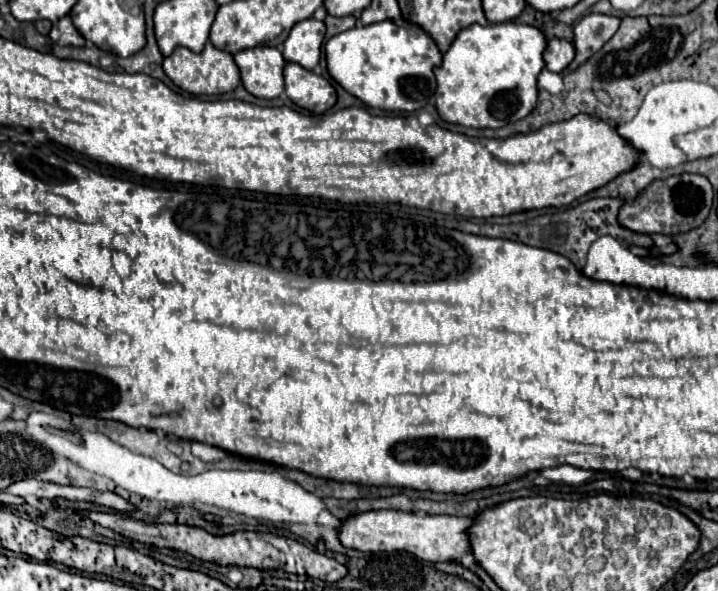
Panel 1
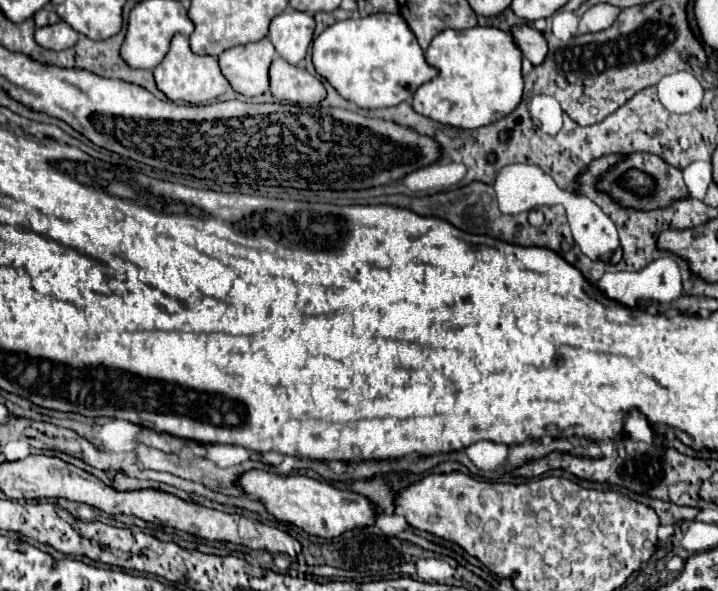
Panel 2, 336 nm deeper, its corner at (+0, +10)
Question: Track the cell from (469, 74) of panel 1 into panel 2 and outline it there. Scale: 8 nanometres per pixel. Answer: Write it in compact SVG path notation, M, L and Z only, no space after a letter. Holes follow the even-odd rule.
M474 26L468 30L456 30L446 28L440 32L432 44L426 50L426 60L440 70L436 78L422 84L414 94L414 110L422 116L428 116L436 122L450 124L456 128L480 128L488 126L512 112L520 100L524 90L524 78L522 78L522 50L514 42L510 32L504 32L494 26Z

